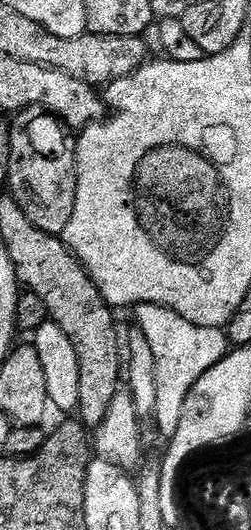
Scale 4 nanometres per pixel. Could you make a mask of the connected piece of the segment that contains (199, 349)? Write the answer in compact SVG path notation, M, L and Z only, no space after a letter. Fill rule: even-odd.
M145 304L134 311L135 318L142 329L149 332L153 356L157 360L157 376L159 377L159 399L153 415L153 422L159 425L164 439L171 439L177 432L177 424L181 416L181 408L185 408L185 400L197 384L197 380L213 364L217 364L229 353L226 333L220 328L201 328L197 324L184 322L177 312L164 306Z

